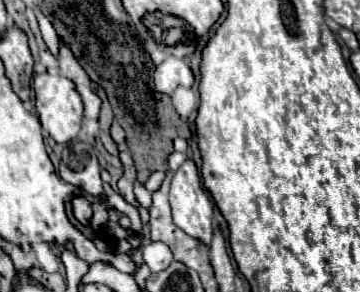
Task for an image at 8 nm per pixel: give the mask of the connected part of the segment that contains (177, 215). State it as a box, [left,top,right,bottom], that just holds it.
[170,160,212,246]

